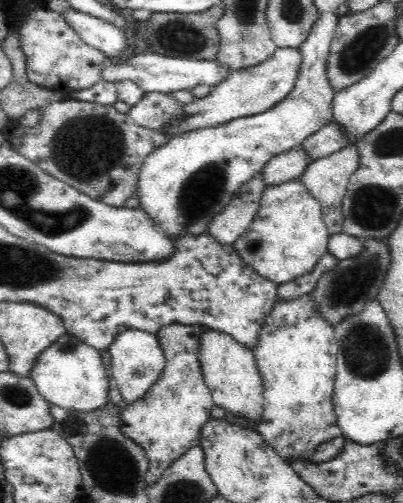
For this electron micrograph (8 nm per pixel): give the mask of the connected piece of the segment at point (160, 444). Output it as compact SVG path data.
M182 324L159 329L157 339L166 358L164 371L140 399L126 403L121 409L120 432L140 446L148 458L147 486L160 479L186 450L199 445L200 429L204 421L211 417L213 399L198 363L198 335L205 329L201 325Z

